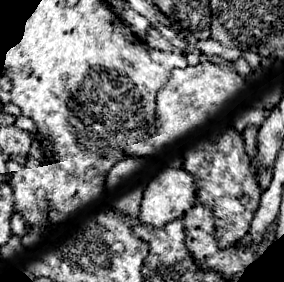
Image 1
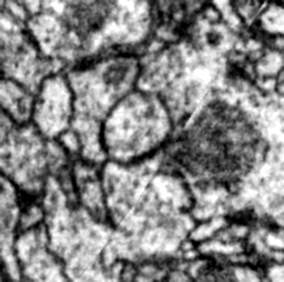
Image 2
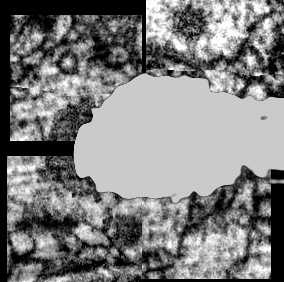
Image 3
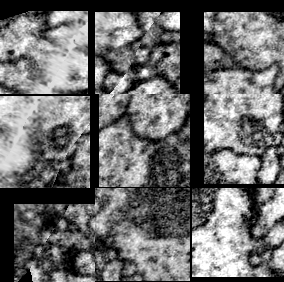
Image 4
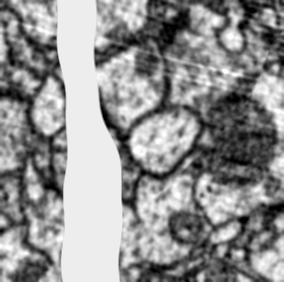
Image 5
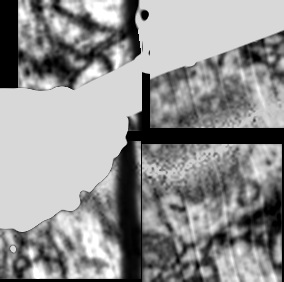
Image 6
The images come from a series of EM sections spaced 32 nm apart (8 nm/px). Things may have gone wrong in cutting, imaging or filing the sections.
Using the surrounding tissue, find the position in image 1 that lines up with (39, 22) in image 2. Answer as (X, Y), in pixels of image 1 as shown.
(128, 280)

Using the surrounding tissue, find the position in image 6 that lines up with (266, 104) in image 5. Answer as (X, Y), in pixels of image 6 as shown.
(252, 94)

